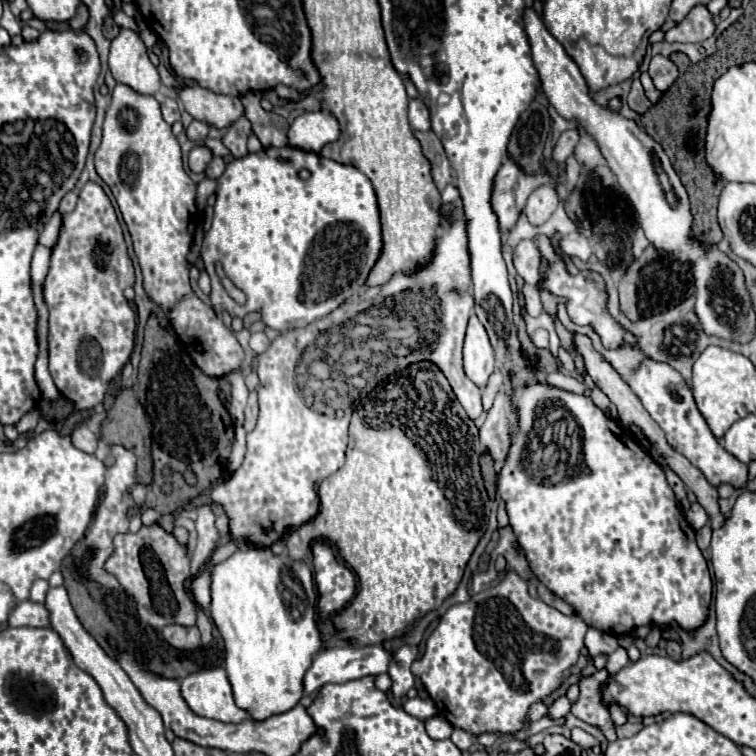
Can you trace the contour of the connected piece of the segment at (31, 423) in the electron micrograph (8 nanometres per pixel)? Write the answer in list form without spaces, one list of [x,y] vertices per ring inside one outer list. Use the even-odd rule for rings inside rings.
[[[32,410],[30,414],[26,414],[26,416],[16,424],[18,434],[26,434],[26,432],[34,430],[36,424],[38,424],[38,418],[40,418],[40,412],[38,412],[38,410]]]

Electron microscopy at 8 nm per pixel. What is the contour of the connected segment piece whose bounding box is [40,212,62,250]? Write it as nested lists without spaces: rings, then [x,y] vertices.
[[[56,212],[52,216],[52,220],[44,226],[42,234],[40,234],[40,240],[50,240],[50,250],[56,246],[58,242],[58,234],[60,234],[60,226],[62,226],[62,216]]]

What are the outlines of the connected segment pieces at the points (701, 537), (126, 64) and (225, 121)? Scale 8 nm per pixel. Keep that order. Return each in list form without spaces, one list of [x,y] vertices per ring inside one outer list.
[[[708,524],[696,532],[696,540],[698,540],[698,546],[700,546],[700,550],[702,550],[702,552],[706,552],[706,554],[708,554],[710,538],[712,538],[712,530],[710,530],[710,526],[708,526]]]
[[[120,30],[120,36],[110,46],[110,72],[118,84],[126,84],[138,94],[154,96],[160,88],[156,66],[146,54],[146,46],[134,30]]]
[[[178,84],[176,98],[192,118],[202,120],[210,126],[214,124],[216,128],[230,126],[240,116],[244,116],[244,108],[242,108],[240,98],[216,94],[212,90],[202,88],[202,86]]]

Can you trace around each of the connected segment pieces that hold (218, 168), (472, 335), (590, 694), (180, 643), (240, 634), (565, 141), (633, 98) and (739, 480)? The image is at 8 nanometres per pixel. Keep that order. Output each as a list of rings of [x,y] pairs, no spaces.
[[[216,156],[216,158],[212,158],[212,162],[208,164],[204,174],[206,174],[206,178],[220,178],[222,172],[224,172],[224,160]]]
[[[474,314],[470,316],[464,340],[464,372],[478,388],[484,388],[494,372],[494,352],[488,334]]]
[[[596,670],[592,676],[582,676],[578,686],[580,686],[580,696],[572,704],[572,714],[578,716],[580,720],[588,722],[590,726],[598,728],[608,740],[616,740],[616,728],[610,718],[610,712],[600,704],[600,686],[608,678],[608,670]]]
[[[172,624],[172,626],[166,626],[162,630],[166,642],[178,650],[194,650],[200,646],[200,632],[196,626],[192,628],[186,628],[186,626],[178,626],[178,624]]]
[[[270,548],[238,550],[212,570],[212,606],[210,614],[226,646],[226,672],[232,684],[236,706],[246,710],[250,718],[262,722],[270,714],[292,710],[304,696],[302,678],[310,662],[322,648],[322,632],[318,628],[318,592],[314,572],[306,562],[294,562],[286,554],[274,556]]]
[[[580,126],[574,128],[574,130],[566,130],[566,132],[562,132],[562,136],[560,136],[560,140],[558,140],[558,144],[556,144],[554,152],[552,152],[554,162],[562,164],[562,162],[572,154],[572,150],[574,150],[578,138],[580,138],[580,132],[582,132]]]
[[[634,80],[634,82],[632,82],[632,90],[630,90],[626,102],[628,102],[628,106],[630,106],[632,110],[636,110],[638,114],[644,114],[646,110],[652,108],[652,102],[648,100],[648,96],[646,96],[640,80]]]
[[[644,360],[640,370],[636,370],[630,376],[628,386],[642,400],[644,408],[656,420],[656,424],[664,430],[666,440],[670,442],[670,446],[674,450],[678,450],[682,456],[686,456],[706,476],[706,480],[714,488],[718,488],[720,484],[730,484],[736,490],[746,488],[746,484],[748,484],[748,466],[744,462],[740,462],[738,458],[734,458],[732,454],[728,454],[718,444],[718,440],[710,432],[706,420],[702,418],[702,414],[696,408],[692,390],[686,386],[682,376],[674,368],[670,368],[668,364]]]

